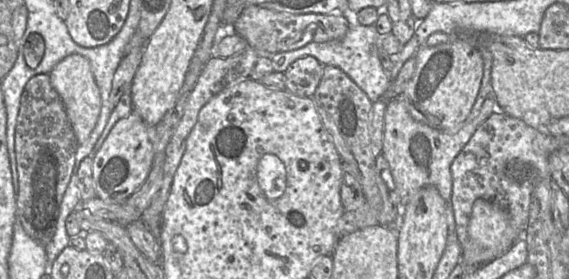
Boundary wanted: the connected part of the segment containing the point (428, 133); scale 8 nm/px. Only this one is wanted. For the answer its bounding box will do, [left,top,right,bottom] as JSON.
[381,95,497,216]

